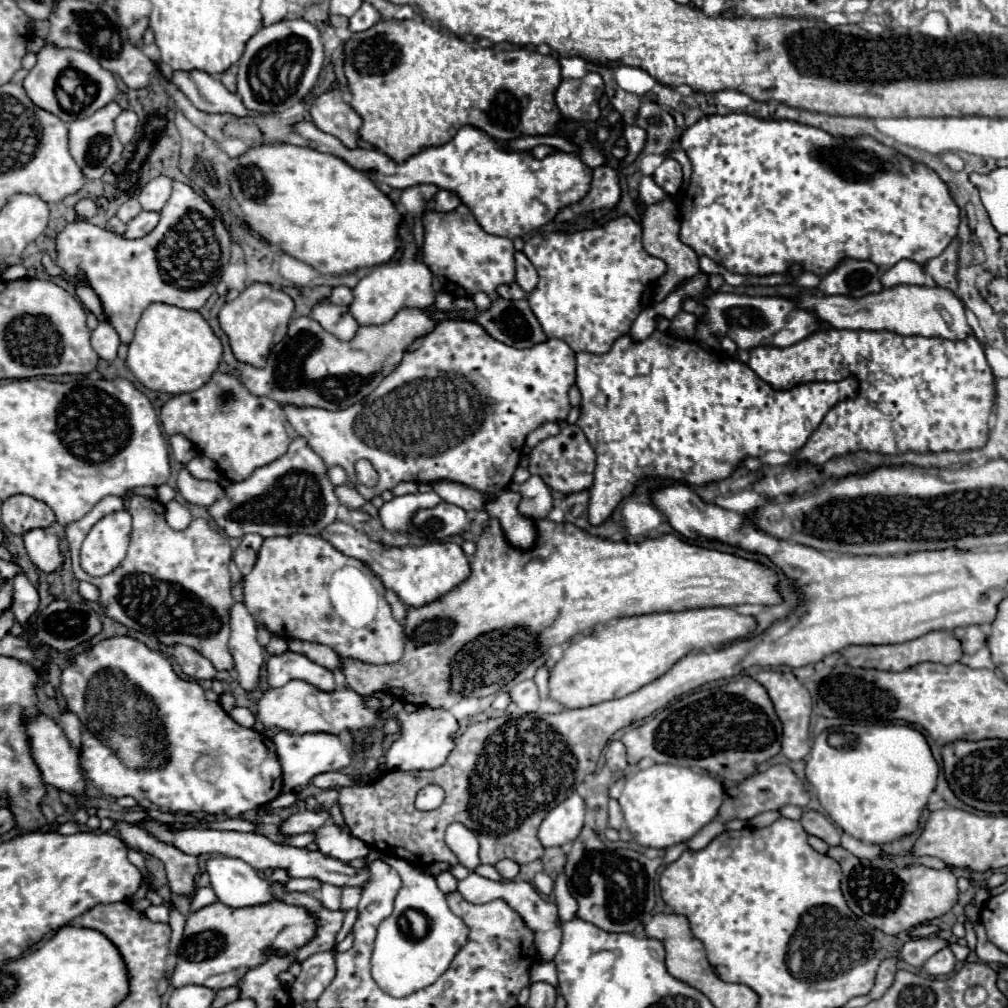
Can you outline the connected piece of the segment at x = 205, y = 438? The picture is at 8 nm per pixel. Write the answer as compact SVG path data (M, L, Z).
M214 372L212 378L200 390L172 396L161 409L160 425L164 426L166 436L174 436L174 434L186 436L204 456L216 462L218 470L230 482L244 482L246 478L250 478L250 474L256 468L266 466L274 462L276 458L280 458L288 450L288 444L290 444L290 438L284 428L284 414L280 410L280 404L270 398L250 394L246 386L242 386L238 376L222 374L222 372Z

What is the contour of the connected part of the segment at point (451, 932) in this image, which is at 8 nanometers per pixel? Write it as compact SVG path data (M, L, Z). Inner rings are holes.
M382 856L386 864L390 864L402 878L402 888L396 896L392 914L380 922L378 936L374 942L374 954L372 954L372 978L376 984L388 992L390 996L410 996L416 990L422 990L438 980L442 976L450 962L454 960L456 952L468 942L468 926L458 918L446 904L446 894L442 894L436 886L436 880L432 876L422 874L416 866L406 862L398 856ZM414 908L428 916L428 934L420 940L410 940L400 932L398 918L404 914L404 910Z

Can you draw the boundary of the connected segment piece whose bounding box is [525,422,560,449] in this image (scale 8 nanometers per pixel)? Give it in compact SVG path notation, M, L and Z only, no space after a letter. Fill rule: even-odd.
M557 422L544 423L527 436L525 443L532 449L538 442L550 436L554 436L558 434L558 432L560 432L560 426Z

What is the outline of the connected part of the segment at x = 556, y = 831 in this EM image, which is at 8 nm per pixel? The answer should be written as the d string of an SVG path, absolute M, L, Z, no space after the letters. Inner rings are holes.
M574 792L564 802L560 802L540 824L538 838L542 846L564 846L568 842L574 842L584 826L584 814L586 804L584 800Z

